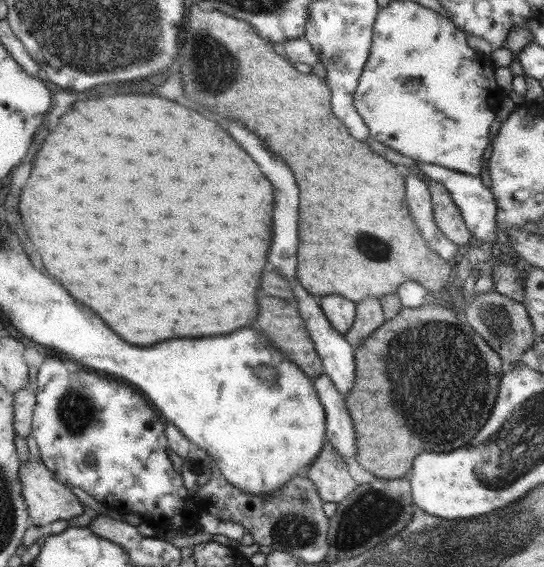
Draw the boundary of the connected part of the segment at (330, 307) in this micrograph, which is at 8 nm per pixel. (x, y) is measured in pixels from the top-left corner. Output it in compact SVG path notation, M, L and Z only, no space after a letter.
M329 294L319 298L322 312L326 315L334 330L346 334L356 320L357 304L336 294Z

